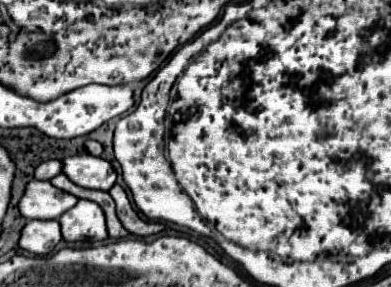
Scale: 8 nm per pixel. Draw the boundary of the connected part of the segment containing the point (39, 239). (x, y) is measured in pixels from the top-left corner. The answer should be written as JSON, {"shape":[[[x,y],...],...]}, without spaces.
{"shape":[[[28,221],[22,229],[18,247],[32,255],[48,255],[62,241],[58,221]]]}

